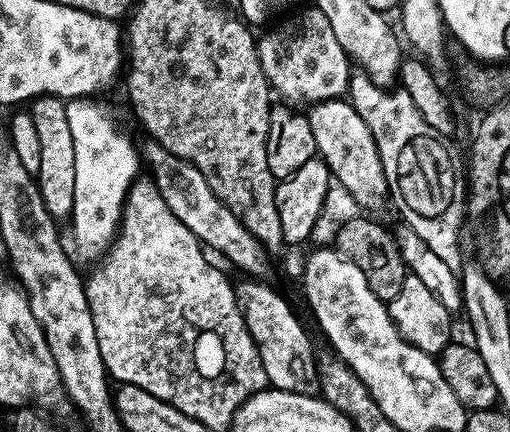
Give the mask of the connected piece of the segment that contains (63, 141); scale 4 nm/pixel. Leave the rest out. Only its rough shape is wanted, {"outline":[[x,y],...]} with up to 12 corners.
{"outline":[[34,98],[35,177],[54,220],[75,201],[75,141],[66,100]]}

